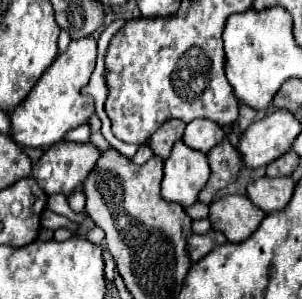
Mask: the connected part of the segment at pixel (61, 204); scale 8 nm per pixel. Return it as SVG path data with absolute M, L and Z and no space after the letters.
M50 195L46 207L58 215L68 217L68 219L74 221L74 223L82 223L84 217L86 217L86 213L74 213L74 211L70 210L67 199L64 199L63 196L65 195Z

